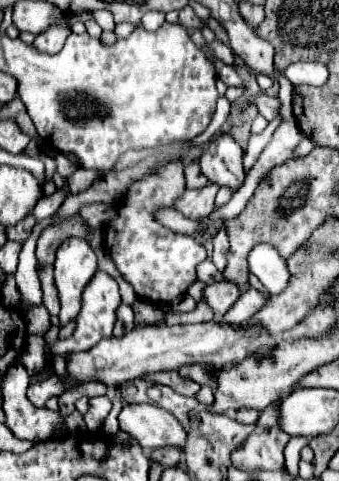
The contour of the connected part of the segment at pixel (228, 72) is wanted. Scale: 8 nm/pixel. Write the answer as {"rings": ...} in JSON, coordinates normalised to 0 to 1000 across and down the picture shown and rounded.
{"rings":[[[631,123],[631,143],[637,143],[637,156],[667,177],[714,177],[714,164],[708,164],[708,156],[696,152],[696,143],[684,135],[661,135],[649,123]]]}

